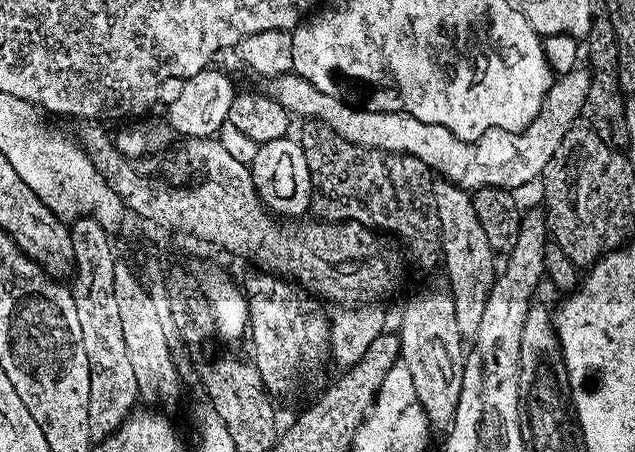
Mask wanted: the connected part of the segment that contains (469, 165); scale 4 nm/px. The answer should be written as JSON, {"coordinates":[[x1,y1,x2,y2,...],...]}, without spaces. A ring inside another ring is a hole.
{"coordinates":[[575,68,566,74,555,77,550,90,544,96,540,112,519,134,513,134,507,130,489,130,480,135,474,142,464,142,460,138,454,137,448,128,440,124,428,124,420,120,416,114,403,114,394,110,371,110,363,108,358,104,351,104,349,101,341,102,338,94,325,94,320,92,308,80,304,80,299,74,293,72,280,74,273,79,274,82,268,87,271,98,275,98,291,116,302,117,302,120,313,120,322,122,329,130,339,134,344,140,348,140,357,146,363,146,369,150,387,150,389,154,410,154,413,158,418,158,424,165,429,166,431,171,443,170,445,177,450,182,457,184,469,192,477,192,483,186,495,186,501,190,518,192,521,186,526,186,530,181,537,179,541,175,542,169,552,160,552,152,564,140,564,136,579,121,584,100,588,96,590,87,591,71,586,68]]}

